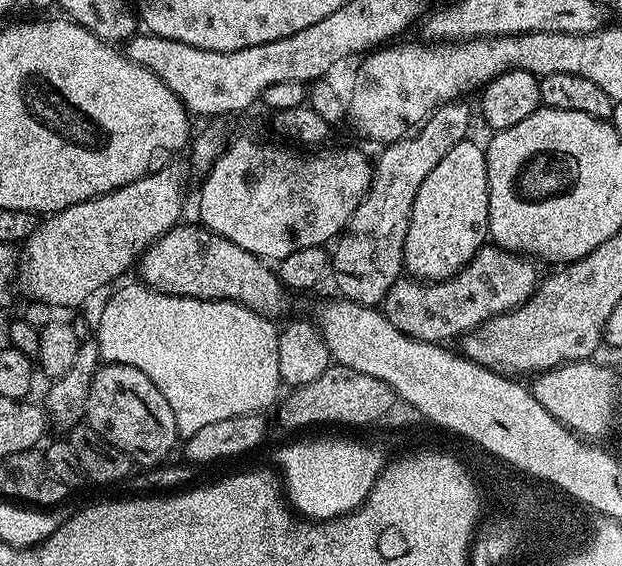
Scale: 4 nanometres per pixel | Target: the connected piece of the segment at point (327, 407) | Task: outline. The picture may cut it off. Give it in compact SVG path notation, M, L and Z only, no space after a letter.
M338 364L328 366L317 380L294 387L288 394L291 395L286 395L277 406L279 422L287 430L303 430L306 426L367 426L378 418L386 419L390 406L397 401L381 380Z

